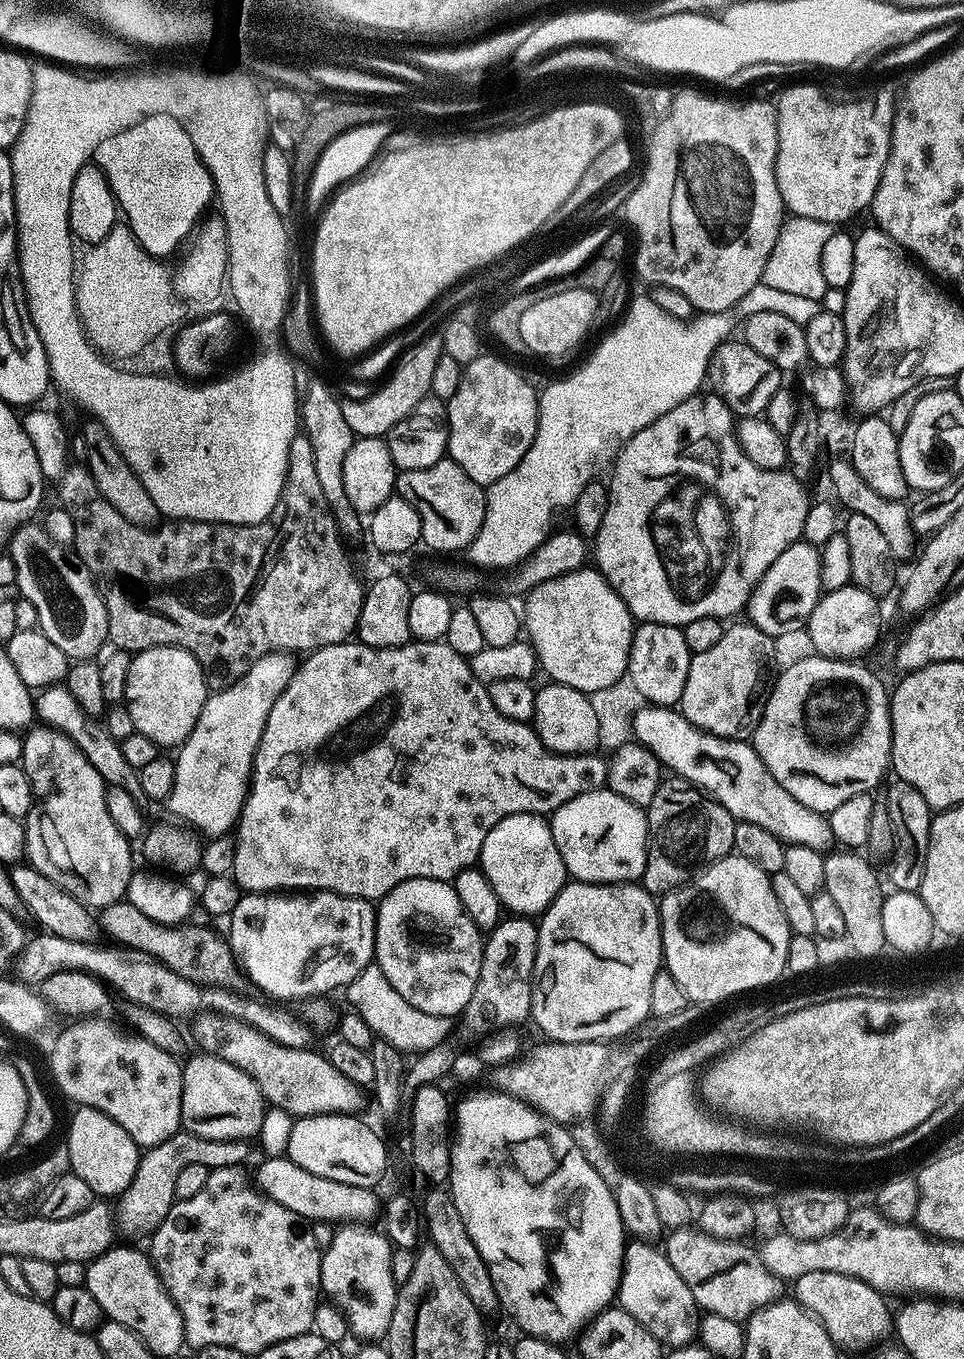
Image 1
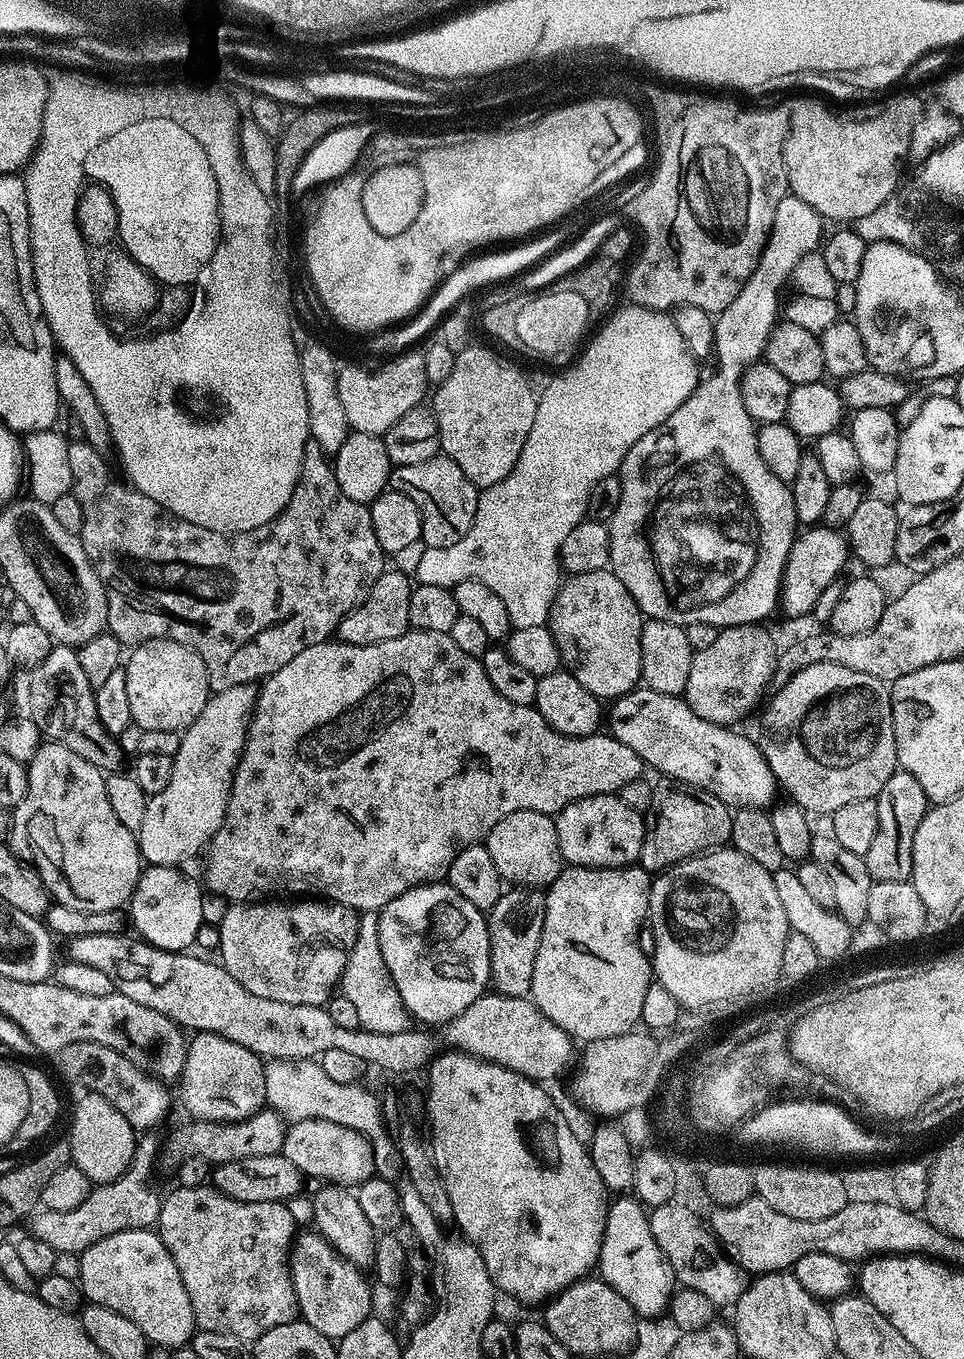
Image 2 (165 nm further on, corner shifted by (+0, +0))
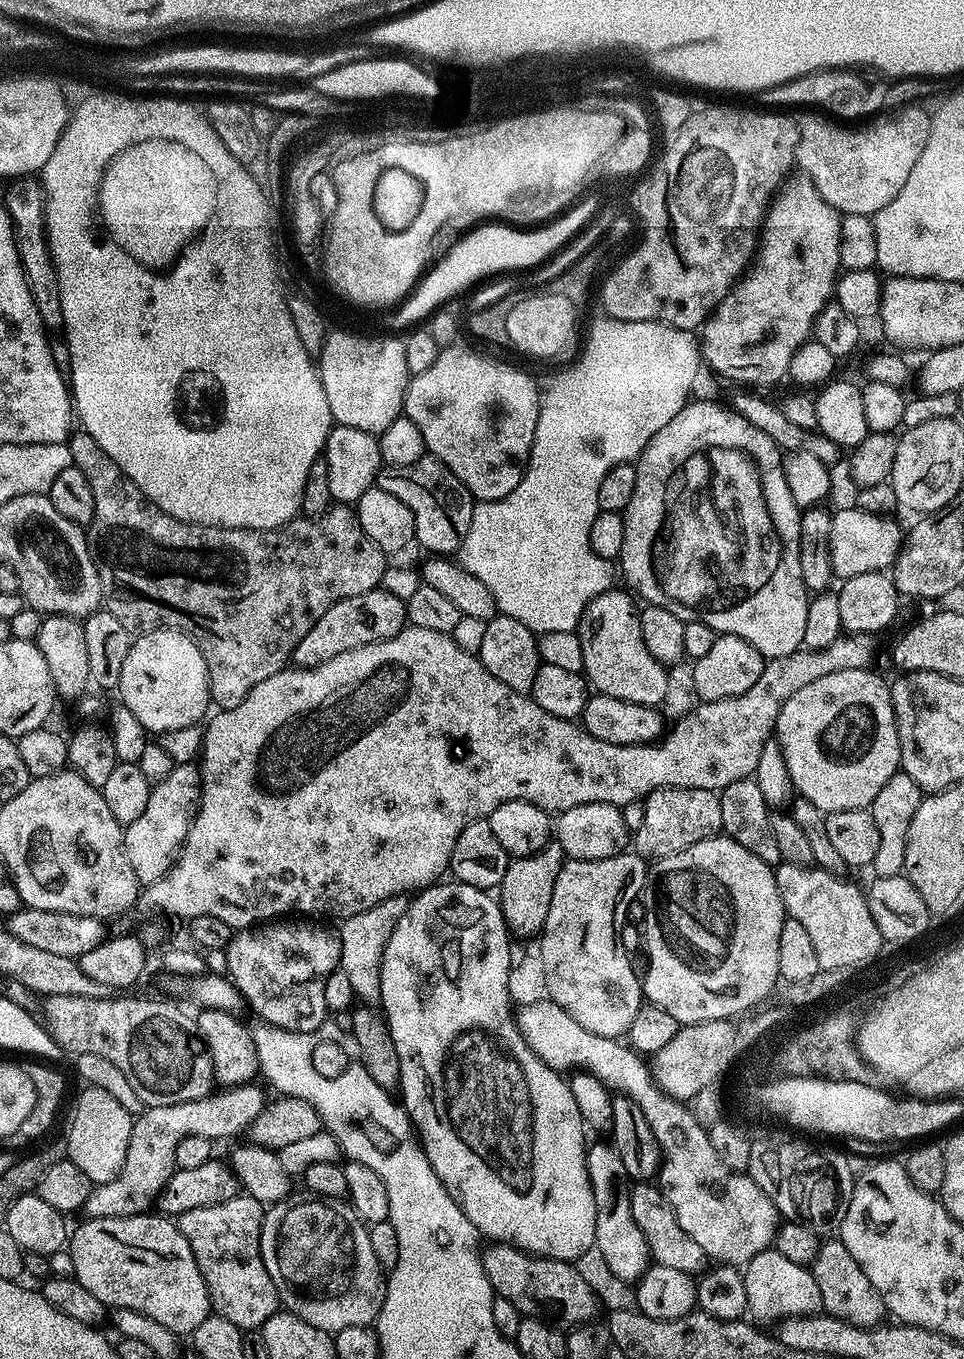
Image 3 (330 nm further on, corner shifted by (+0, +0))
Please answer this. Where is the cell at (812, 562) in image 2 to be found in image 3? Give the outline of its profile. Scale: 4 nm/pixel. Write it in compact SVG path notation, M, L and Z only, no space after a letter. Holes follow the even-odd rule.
M855 506L835 509L832 512L832 525L828 538L828 560L832 564L833 577L841 581L854 578L854 574L879 572L892 567L902 543L902 528L895 524L892 518L865 512Z

